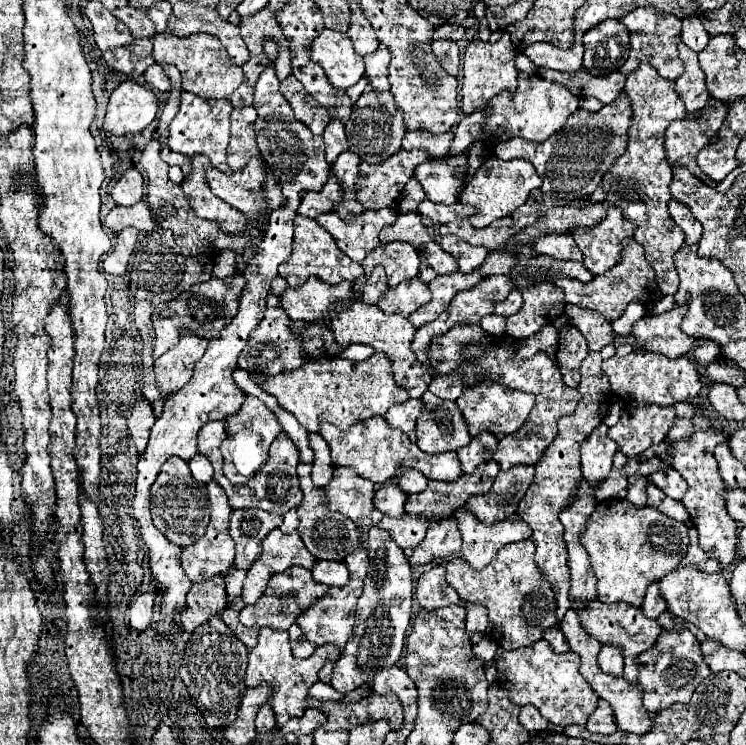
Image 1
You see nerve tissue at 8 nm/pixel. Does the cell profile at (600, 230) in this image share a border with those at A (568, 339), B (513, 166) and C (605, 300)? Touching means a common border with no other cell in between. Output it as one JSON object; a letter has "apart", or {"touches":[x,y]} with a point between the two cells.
{"A":"apart","B":"apart","C":{"touches":[618,261]}}

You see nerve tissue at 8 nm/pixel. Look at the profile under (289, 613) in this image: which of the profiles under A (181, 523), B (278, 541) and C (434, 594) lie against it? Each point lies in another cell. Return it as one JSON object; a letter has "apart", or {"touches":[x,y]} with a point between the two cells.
{"A":"apart","B":{"touches":[276,573]},"C":"apart"}

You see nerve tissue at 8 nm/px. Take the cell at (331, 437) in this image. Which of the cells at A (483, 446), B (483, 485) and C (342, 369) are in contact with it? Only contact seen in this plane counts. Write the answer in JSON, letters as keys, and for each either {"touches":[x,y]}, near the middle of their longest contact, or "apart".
{"A":{"touches":[459,461]},"B":{"touches":[445,480]},"C":{"touches":[349,426]}}

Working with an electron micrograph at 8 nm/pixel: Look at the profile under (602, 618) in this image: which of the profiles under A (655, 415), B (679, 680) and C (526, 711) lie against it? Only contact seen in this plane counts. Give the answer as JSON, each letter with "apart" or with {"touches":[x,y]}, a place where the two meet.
{"A":"apart","B":{"touches":[642,653]},"C":"apart"}

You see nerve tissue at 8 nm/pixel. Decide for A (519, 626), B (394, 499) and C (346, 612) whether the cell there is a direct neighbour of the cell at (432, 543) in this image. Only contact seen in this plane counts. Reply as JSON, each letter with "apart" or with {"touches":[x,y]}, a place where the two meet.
{"A":{"touches":[452,556]},"B":"apart","C":"apart"}

